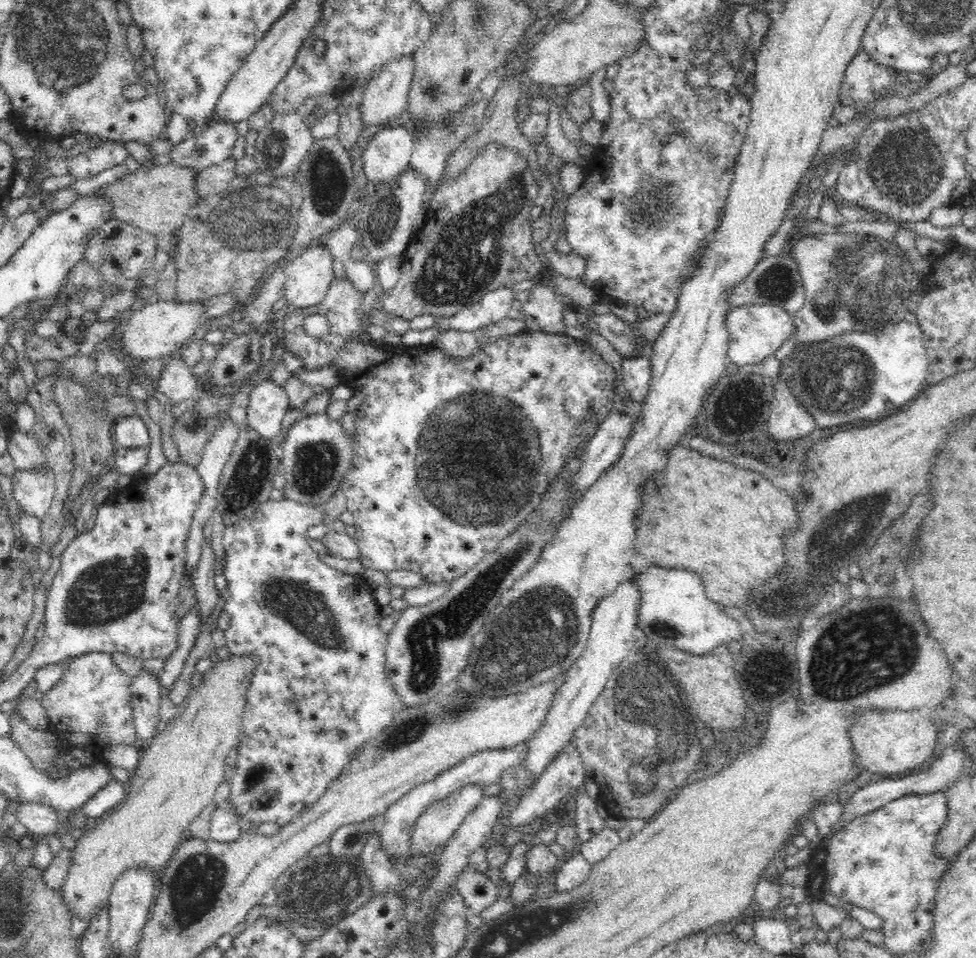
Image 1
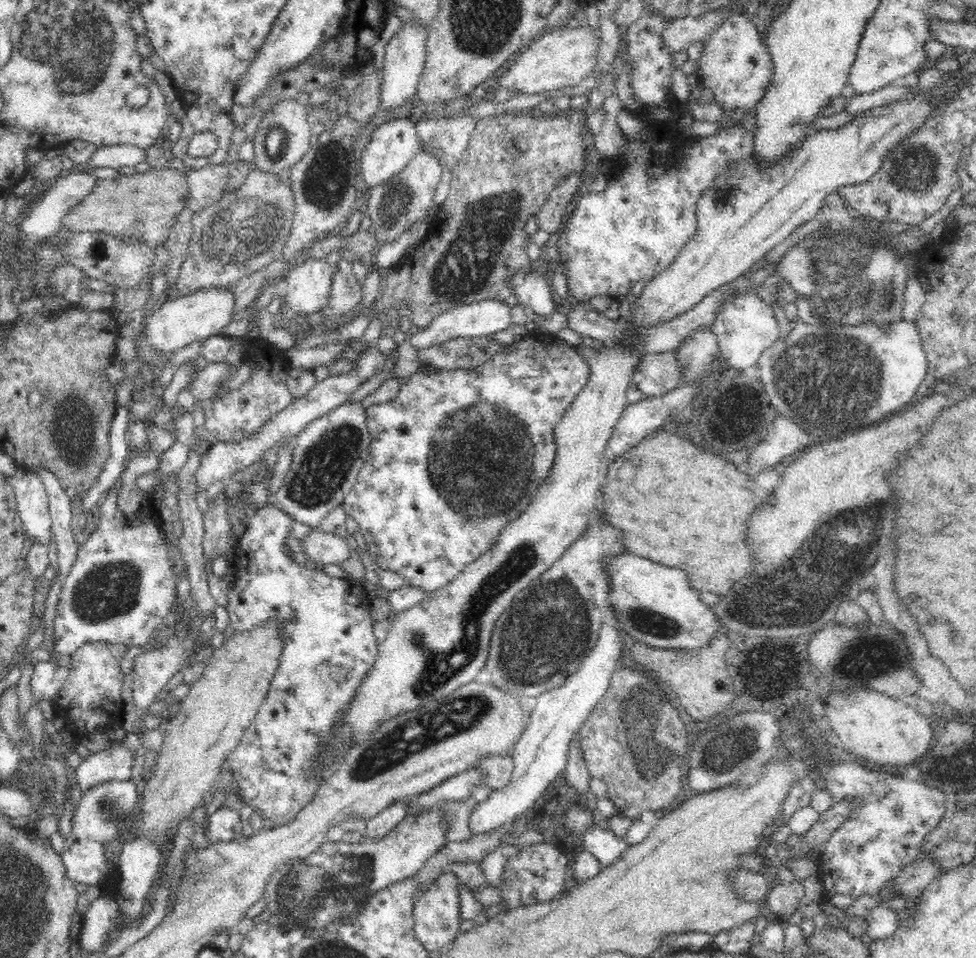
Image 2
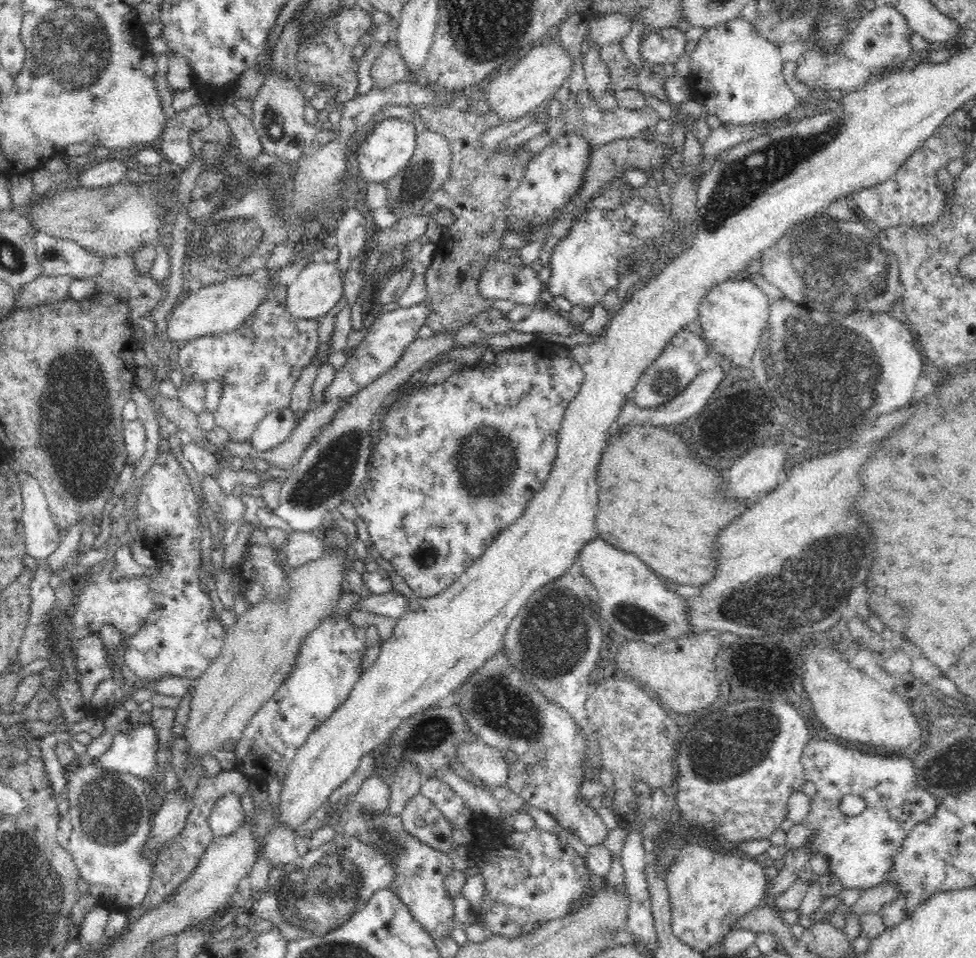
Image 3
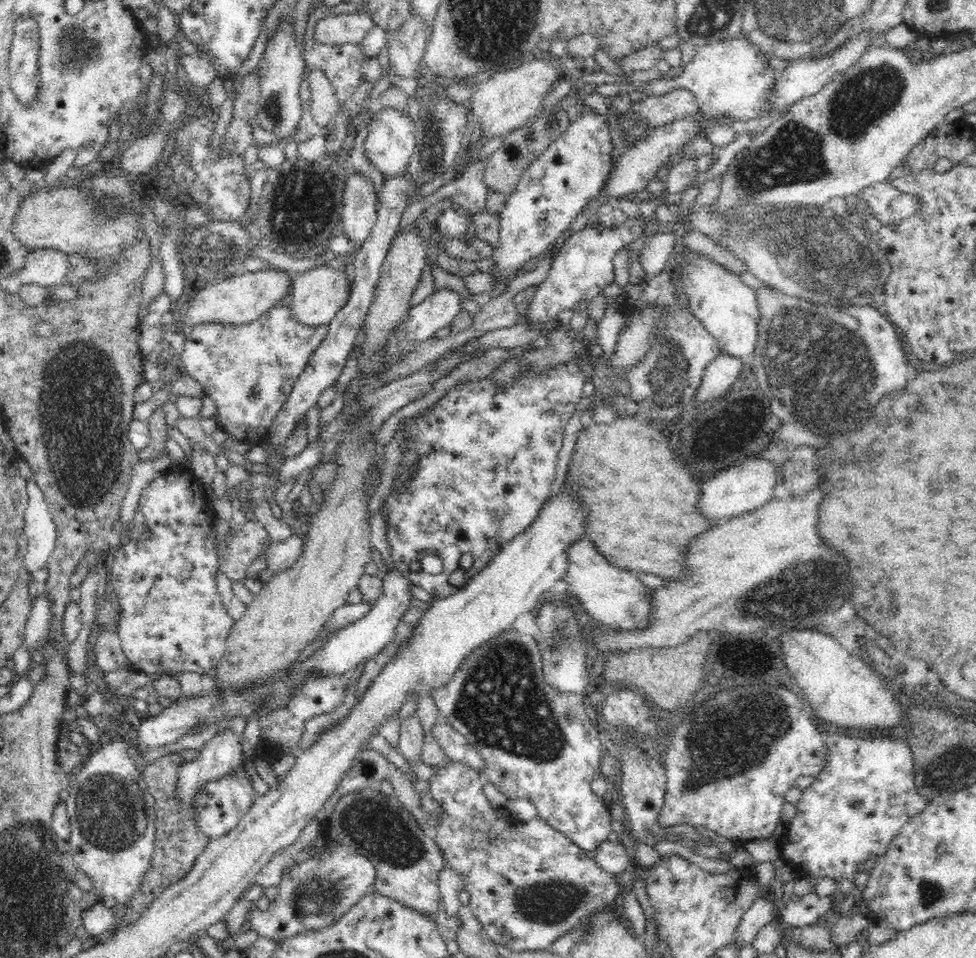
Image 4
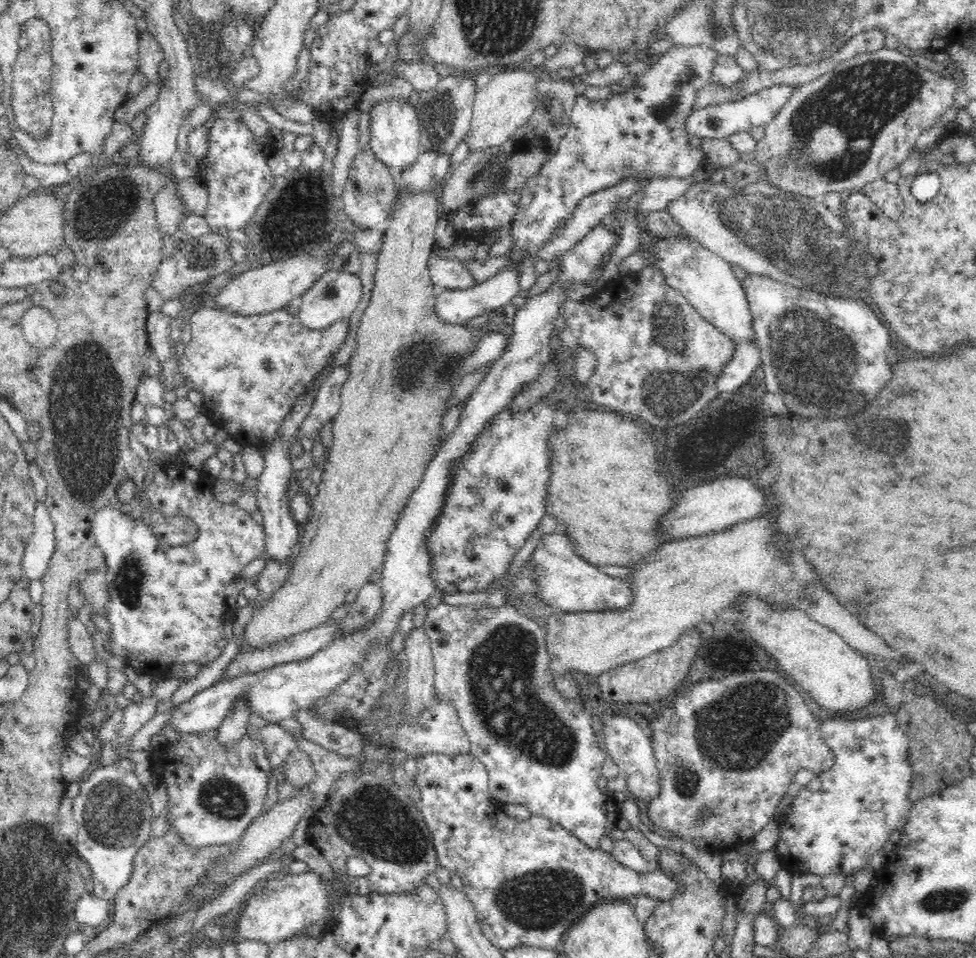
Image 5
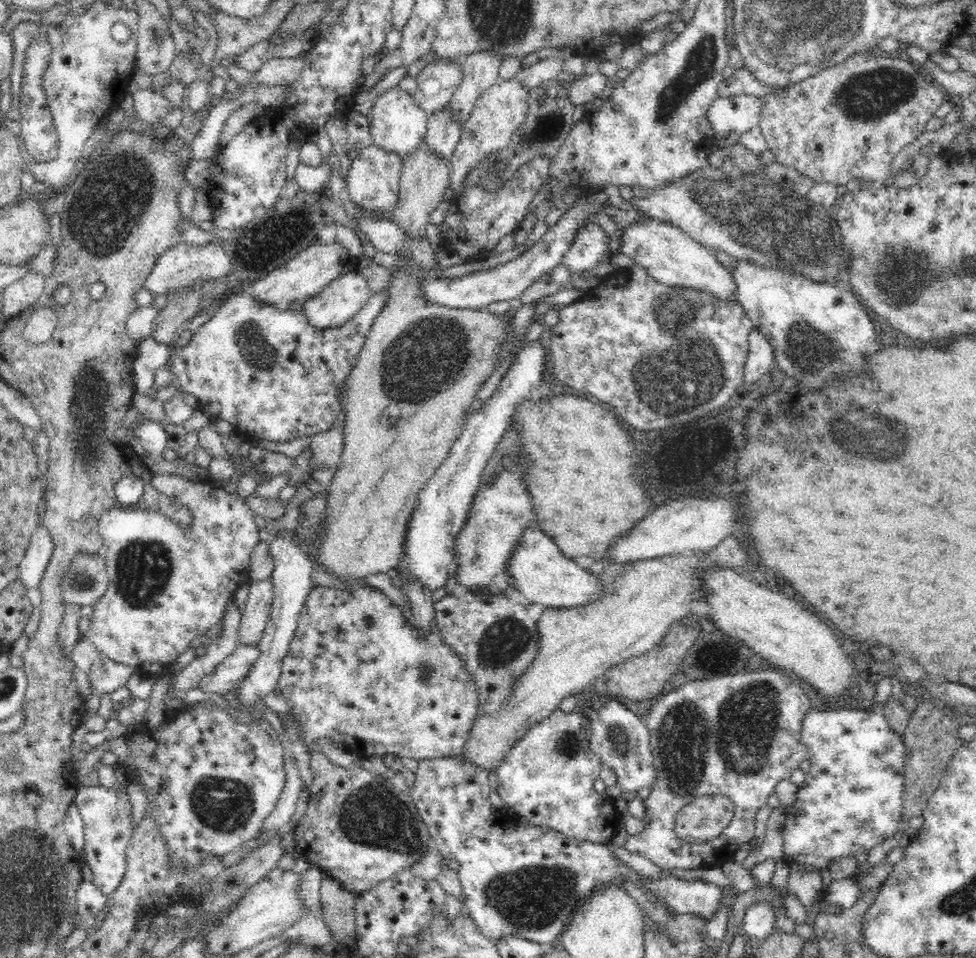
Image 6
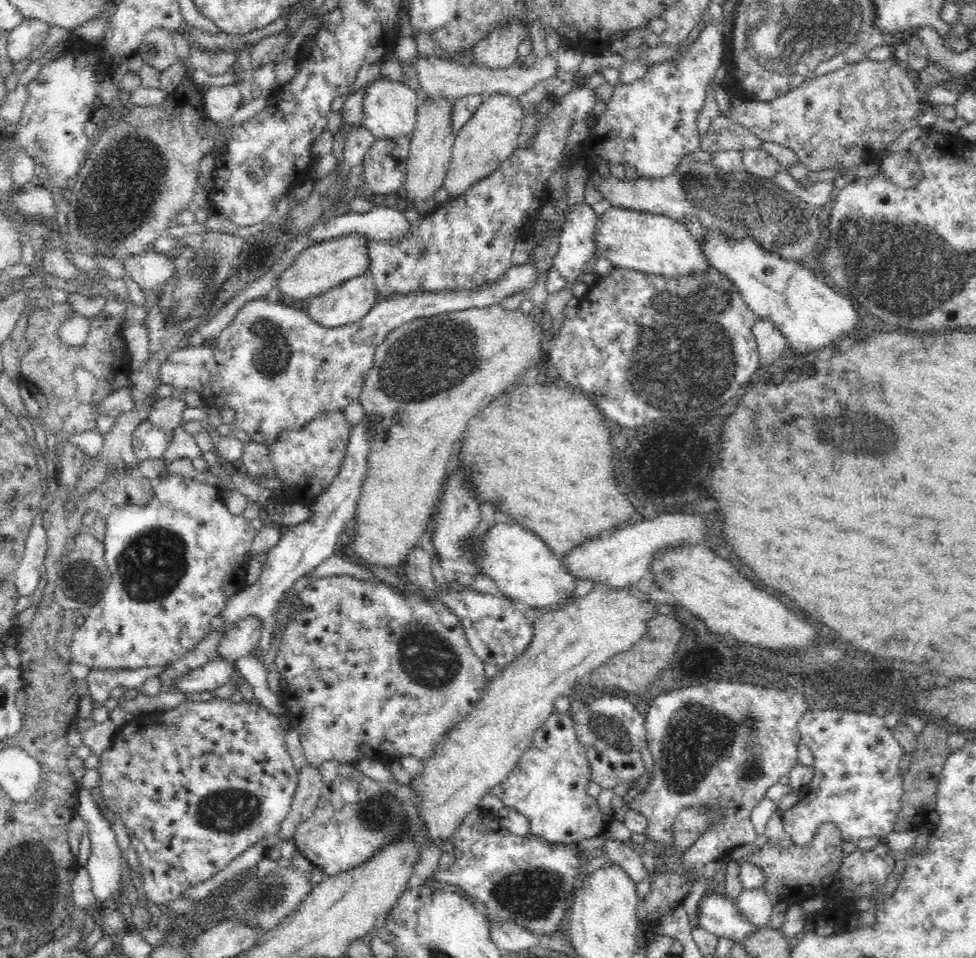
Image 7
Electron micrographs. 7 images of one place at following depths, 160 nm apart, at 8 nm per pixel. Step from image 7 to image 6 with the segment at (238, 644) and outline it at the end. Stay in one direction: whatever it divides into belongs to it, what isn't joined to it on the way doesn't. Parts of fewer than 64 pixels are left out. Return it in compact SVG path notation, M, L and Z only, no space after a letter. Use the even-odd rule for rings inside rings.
M271 578L250 583L246 607L238 630L238 644L258 645L266 629L273 603Z

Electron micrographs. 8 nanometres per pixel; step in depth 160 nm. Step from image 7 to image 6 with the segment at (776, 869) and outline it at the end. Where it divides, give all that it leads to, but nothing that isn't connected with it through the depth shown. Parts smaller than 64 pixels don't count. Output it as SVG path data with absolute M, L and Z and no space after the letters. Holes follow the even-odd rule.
M800 863L791 864L790 877L788 879L788 894L794 894L806 907L806 910L814 910L814 902L817 902L825 889L820 869L815 866L804 866Z

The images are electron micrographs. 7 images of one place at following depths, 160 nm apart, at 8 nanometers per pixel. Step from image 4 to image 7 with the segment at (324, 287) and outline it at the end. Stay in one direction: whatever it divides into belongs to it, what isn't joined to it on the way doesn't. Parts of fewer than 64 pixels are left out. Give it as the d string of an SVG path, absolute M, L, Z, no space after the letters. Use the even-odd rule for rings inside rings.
M364 274L312 297L307 315L320 326L337 328L360 320L376 301L373 277Z

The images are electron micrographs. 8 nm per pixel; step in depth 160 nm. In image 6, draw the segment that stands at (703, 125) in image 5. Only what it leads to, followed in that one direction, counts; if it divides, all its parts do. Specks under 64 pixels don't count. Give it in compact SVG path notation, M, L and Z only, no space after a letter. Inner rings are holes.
M750 94L717 96L708 107L706 118L710 121L714 135L740 135L758 127L762 104L764 98Z

